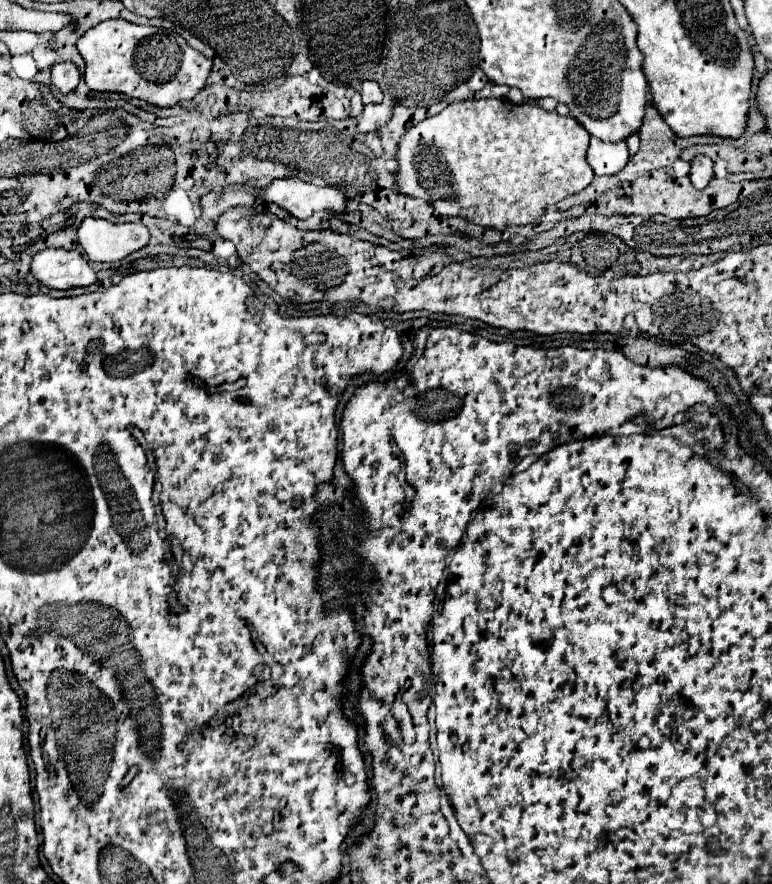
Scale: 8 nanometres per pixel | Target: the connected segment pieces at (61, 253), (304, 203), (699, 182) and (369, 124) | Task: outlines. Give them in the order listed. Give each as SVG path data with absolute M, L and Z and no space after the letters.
M47 248L31 258L31 276L47 288L69 290L93 284L95 270L77 250Z
M299 178L273 180L267 188L261 188L261 198L287 210L299 220L307 220L315 212L345 210L345 196L333 186L315 186Z
M695 156L691 160L691 172L689 172L689 178L691 178L693 186L699 188L699 190L705 188L707 182L711 180L711 176L713 176L713 162L711 162L711 158Z
M375 104L375 106L365 106L363 116L357 124L357 130L367 134L367 132L377 132L383 124L387 124L391 120L391 112L393 106L385 106L385 104Z

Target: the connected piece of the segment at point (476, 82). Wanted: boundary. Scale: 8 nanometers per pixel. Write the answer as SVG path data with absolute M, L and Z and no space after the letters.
M477 70L477 72L467 80L467 88L469 88L471 92L479 92L485 84L487 84L487 78L485 78L485 74L483 74L481 70Z

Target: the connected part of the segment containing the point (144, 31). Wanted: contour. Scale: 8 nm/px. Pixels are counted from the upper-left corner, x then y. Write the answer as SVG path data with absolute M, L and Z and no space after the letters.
M105 20L87 30L77 48L85 60L85 82L97 92L123 92L155 106L173 106L195 98L205 86L213 62L193 50L183 36L155 26L137 26L127 20Z

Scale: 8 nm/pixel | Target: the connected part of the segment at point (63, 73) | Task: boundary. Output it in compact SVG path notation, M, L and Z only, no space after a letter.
M61 62L61 64L55 64L53 70L51 70L51 82L53 82L53 86L57 86L63 94L75 90L77 84L79 84L79 78L81 78L81 72L79 72L79 68L77 68L75 64L65 64L65 62Z

